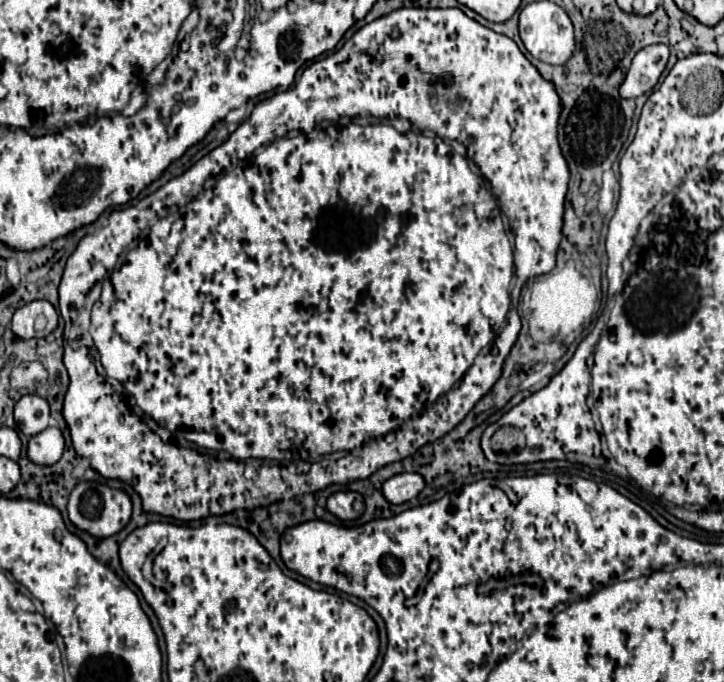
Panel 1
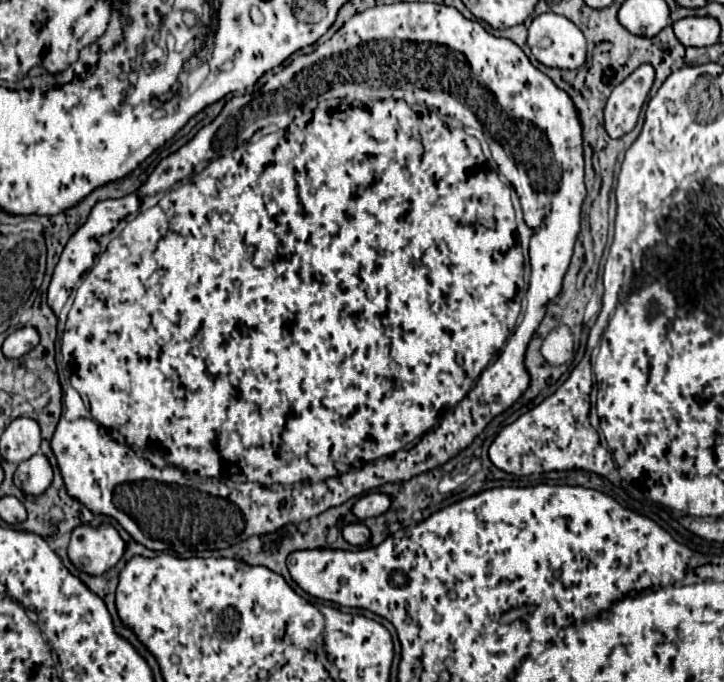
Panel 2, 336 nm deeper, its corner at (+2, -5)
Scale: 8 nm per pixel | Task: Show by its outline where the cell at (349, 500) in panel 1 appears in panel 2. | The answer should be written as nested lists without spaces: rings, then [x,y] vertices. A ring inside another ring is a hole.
[[[348,523],[342,527],[342,535],[350,545],[364,545],[370,539],[370,531],[364,523]]]

